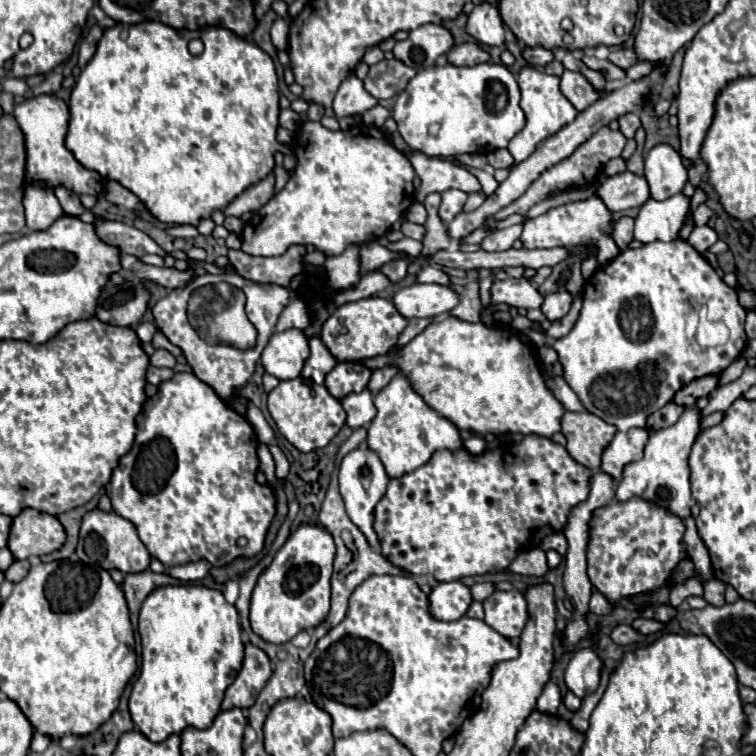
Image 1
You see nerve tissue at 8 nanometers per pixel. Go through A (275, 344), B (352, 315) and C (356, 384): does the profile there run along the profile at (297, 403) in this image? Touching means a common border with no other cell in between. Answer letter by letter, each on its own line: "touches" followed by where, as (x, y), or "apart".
A: touches (289, 379)
B: apart
C: touches (330, 393)

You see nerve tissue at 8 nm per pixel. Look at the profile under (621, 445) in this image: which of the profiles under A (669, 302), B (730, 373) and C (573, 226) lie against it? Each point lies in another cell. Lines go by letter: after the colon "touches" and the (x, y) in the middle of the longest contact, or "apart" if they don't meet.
A: touches (631, 428)
B: apart
C: apart

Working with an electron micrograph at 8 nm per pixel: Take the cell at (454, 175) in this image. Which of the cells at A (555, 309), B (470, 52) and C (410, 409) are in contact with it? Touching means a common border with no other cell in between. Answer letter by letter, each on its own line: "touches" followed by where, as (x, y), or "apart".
A: apart
B: apart
C: apart

